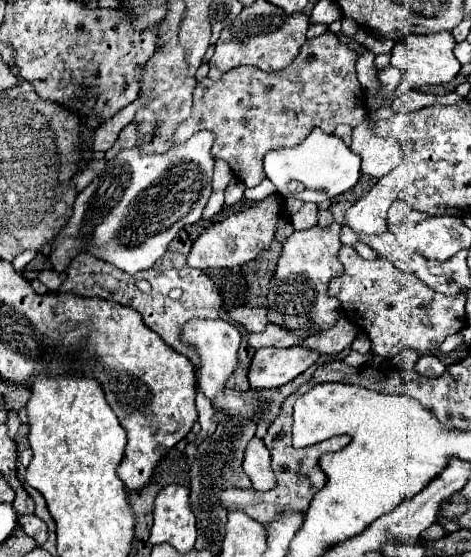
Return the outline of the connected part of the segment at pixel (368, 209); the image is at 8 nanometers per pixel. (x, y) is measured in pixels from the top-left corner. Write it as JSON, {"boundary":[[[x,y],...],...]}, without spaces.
{"boundary":[[[391,175],[381,177],[375,187],[361,197],[345,215],[345,225],[355,233],[383,233],[387,231],[387,211],[397,199],[399,185]]]}

